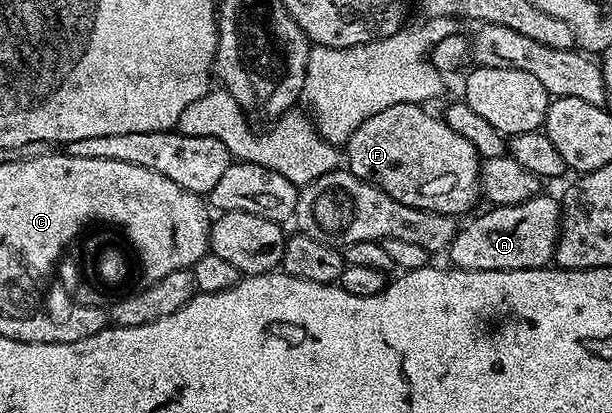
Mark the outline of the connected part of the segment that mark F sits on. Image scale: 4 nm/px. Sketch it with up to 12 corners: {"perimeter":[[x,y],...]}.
{"perimeter":[[420,104],[373,112],[345,167],[410,207],[462,216],[479,154]]}

